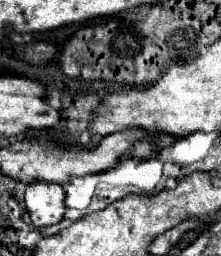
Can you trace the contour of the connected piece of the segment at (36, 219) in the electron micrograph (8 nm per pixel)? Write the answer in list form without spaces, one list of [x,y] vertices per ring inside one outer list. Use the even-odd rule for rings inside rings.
[[[31,183],[25,191],[25,207],[33,227],[55,225],[65,215],[65,191],[57,183]]]

